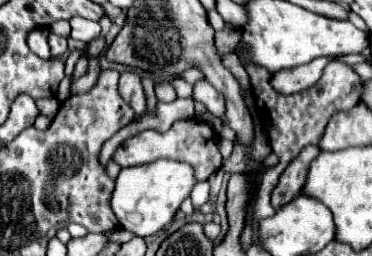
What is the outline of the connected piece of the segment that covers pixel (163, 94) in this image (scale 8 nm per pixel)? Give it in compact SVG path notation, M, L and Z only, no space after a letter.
M156 81L154 83L154 91L156 91L158 101L174 101L176 99L174 87L170 83L166 83L166 81Z

